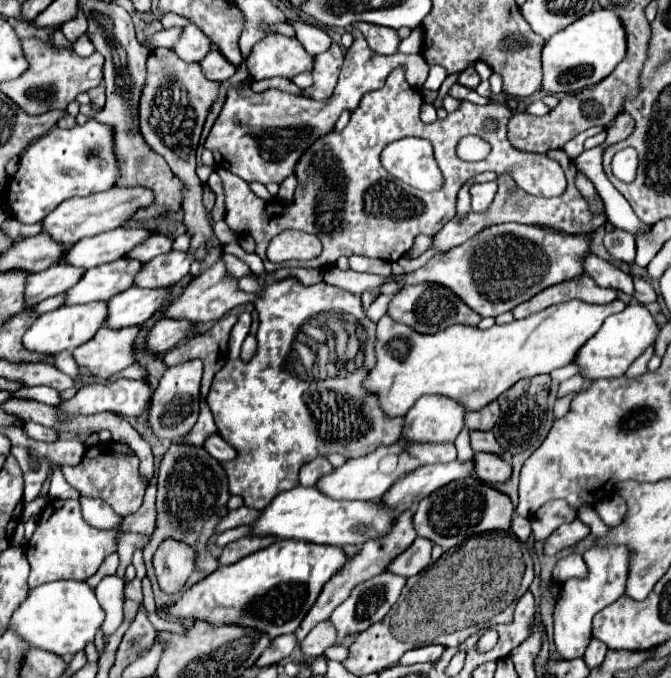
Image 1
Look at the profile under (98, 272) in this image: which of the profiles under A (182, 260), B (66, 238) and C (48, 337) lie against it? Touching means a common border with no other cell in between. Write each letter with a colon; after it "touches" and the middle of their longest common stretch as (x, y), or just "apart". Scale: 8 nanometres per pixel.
A: touches (135, 274)
B: apart
C: touches (85, 303)

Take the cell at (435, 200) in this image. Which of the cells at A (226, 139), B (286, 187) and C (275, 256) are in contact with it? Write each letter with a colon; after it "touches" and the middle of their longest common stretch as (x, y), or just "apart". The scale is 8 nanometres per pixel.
A: touches (384, 84)
B: touches (293, 191)
C: touches (278, 234)

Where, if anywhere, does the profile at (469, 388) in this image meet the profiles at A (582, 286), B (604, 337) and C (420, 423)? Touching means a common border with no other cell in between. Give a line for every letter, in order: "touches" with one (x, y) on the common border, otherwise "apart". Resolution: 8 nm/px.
A: touches (566, 302)
B: touches (596, 332)
C: touches (436, 395)

